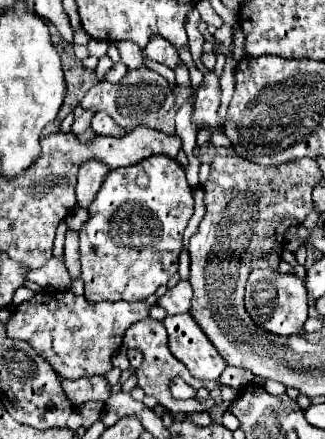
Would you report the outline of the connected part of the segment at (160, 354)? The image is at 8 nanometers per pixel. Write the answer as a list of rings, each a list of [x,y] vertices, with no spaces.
[[[150,317],[142,319],[142,321],[136,321],[134,325],[130,325],[130,329],[126,329],[124,334],[124,347],[126,349],[136,349],[142,353],[144,361],[142,365],[138,367],[136,375],[138,375],[138,385],[144,389],[146,395],[152,395],[160,401],[160,405],[164,405],[166,409],[174,411],[174,413],[190,413],[190,411],[198,411],[198,404],[203,404],[203,407],[207,407],[206,410],[212,408],[216,402],[213,399],[207,399],[207,401],[200,402],[196,399],[187,399],[181,401],[174,401],[174,397],[170,397],[170,389],[168,389],[168,383],[172,377],[182,377],[186,379],[194,389],[200,389],[200,387],[208,387],[208,390],[213,390],[214,387],[218,387],[220,384],[219,380],[210,380],[210,381],[198,381],[194,377],[190,377],[190,371],[170,353],[168,349],[168,335],[166,335],[166,329],[160,321],[154,321]]]

